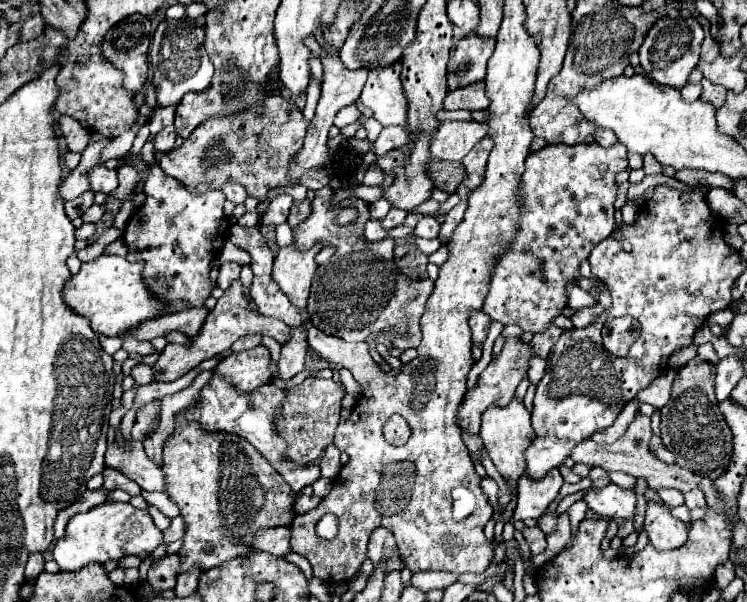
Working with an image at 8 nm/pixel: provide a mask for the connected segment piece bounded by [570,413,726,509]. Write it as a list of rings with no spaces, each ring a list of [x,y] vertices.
[[[638,413],[636,419],[630,423],[628,431],[616,443],[612,443],[612,445],[600,445],[600,443],[594,443],[592,439],[586,439],[580,445],[576,445],[574,453],[570,453],[570,457],[576,463],[586,463],[590,467],[602,467],[606,471],[614,469],[614,471],[624,471],[624,473],[628,473],[632,477],[644,477],[648,481],[650,489],[672,487],[672,489],[678,489],[682,493],[686,493],[690,489],[700,489],[706,495],[706,503],[708,503],[710,509],[724,509],[726,501],[724,501],[724,497],[720,495],[720,491],[716,489],[716,485],[714,485],[714,481],[710,477],[702,477],[702,475],[696,475],[696,473],[690,473],[690,471],[682,469],[680,465],[666,465],[660,459],[654,459],[654,455],[648,449],[650,437],[652,437],[650,417]]]

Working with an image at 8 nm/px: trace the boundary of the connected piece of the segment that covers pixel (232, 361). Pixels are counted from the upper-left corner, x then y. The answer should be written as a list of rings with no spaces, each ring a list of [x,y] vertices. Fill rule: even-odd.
[[[258,345],[250,351],[230,353],[212,373],[228,379],[238,391],[254,391],[270,383],[270,351]]]

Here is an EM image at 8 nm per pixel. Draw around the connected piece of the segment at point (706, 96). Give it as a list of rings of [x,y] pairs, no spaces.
[[[702,79],[700,83],[702,83],[702,95],[700,95],[700,99],[702,99],[702,101],[708,101],[708,103],[712,103],[716,109],[720,109],[720,107],[724,105],[724,99],[726,99],[726,89],[724,89],[722,85],[710,83],[708,79]]]

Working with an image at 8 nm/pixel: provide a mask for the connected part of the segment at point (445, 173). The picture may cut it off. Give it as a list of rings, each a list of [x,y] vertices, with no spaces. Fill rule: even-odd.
[[[432,159],[428,165],[428,173],[430,173],[436,189],[446,191],[446,193],[456,193],[458,185],[466,177],[466,169],[462,163],[442,161],[442,159]]]

